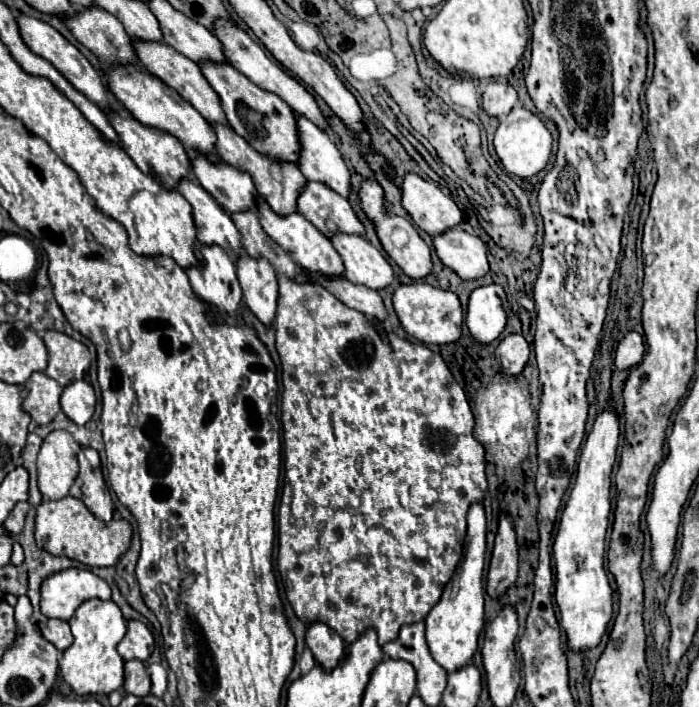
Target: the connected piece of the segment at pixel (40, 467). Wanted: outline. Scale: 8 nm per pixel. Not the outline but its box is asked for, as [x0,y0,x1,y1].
[37,431,79,499]

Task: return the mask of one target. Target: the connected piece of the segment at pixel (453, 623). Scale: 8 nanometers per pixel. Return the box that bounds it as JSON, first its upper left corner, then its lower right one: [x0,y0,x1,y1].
[425,505,485,673]

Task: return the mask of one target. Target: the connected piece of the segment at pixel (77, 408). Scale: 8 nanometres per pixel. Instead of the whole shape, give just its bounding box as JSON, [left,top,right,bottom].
[61,381,97,425]

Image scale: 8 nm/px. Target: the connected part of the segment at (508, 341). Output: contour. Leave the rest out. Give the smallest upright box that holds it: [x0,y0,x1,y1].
[495,335,529,375]

